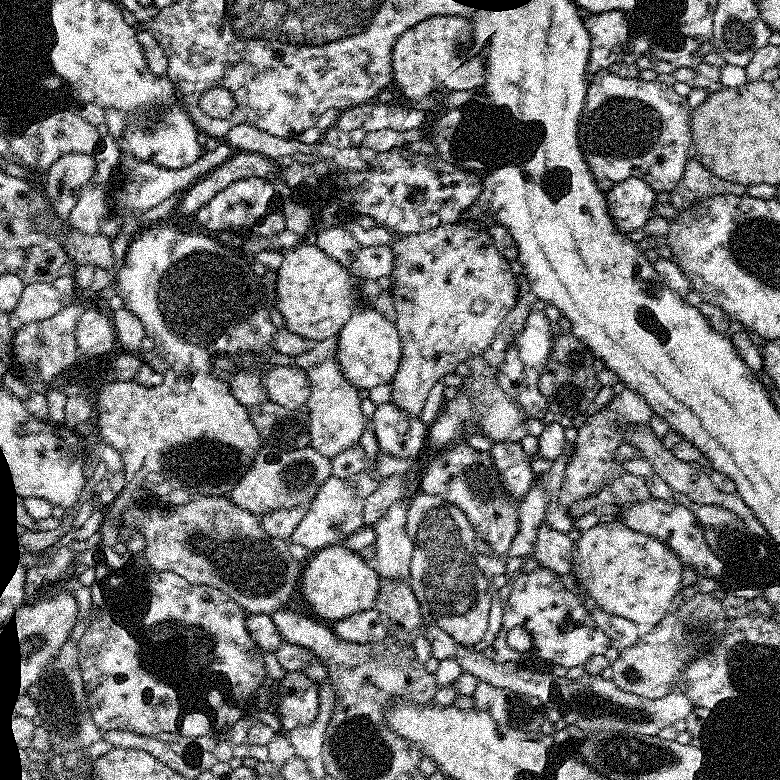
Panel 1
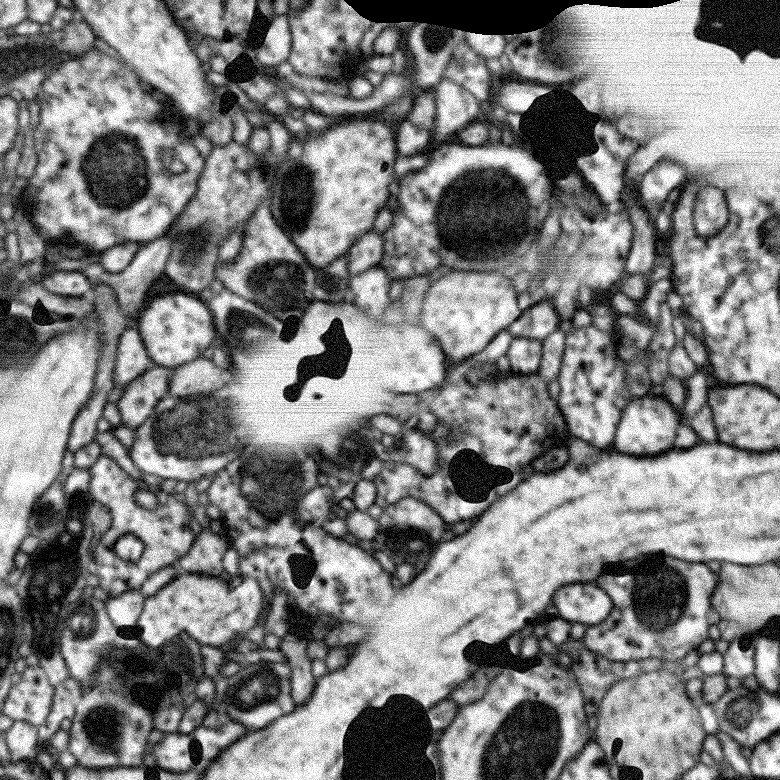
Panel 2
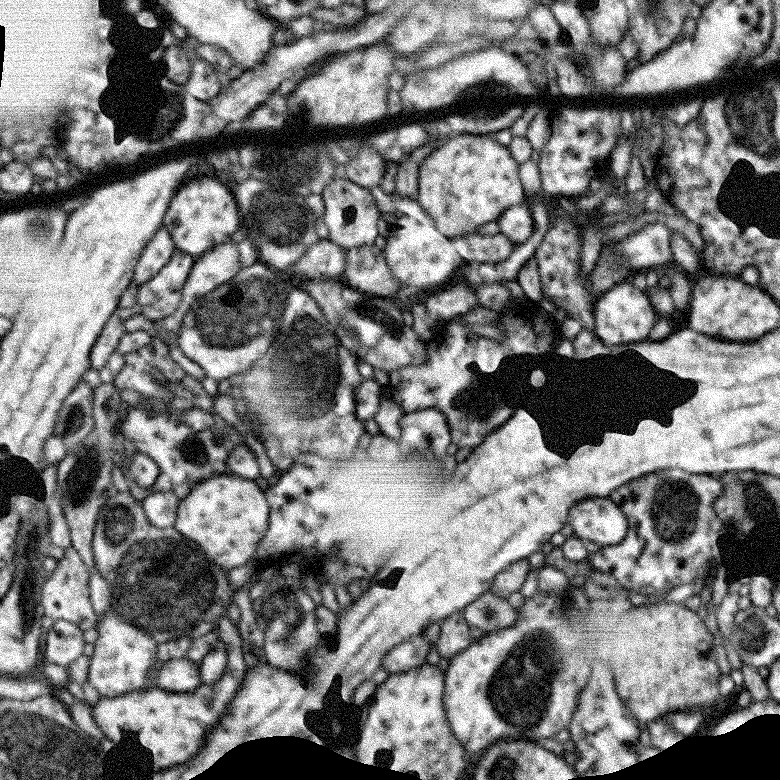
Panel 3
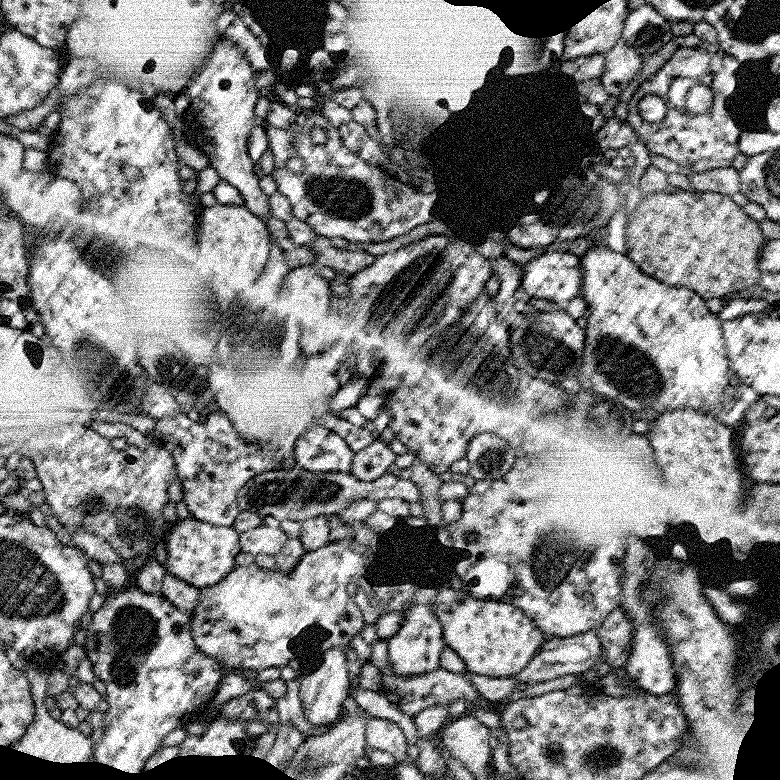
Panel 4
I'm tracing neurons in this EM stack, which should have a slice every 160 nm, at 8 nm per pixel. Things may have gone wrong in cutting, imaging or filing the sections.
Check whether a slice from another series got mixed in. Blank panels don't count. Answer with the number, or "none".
none

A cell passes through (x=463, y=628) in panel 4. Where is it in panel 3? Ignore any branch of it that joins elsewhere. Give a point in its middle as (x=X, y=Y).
(x=230, y=517)

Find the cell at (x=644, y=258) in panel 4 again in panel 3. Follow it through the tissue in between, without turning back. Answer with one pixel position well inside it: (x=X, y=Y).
(x=664, y=660)

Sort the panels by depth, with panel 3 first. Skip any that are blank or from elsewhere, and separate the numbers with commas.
3, 2, 1, 4

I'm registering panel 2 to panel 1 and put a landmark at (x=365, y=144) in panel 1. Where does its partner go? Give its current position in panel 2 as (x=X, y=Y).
(x=666, y=352)

